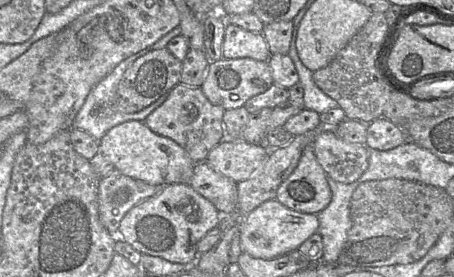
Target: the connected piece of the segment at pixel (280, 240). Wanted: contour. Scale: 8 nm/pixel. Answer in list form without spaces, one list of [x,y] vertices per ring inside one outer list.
[[[276,199],[265,201],[245,216],[238,232],[241,251],[259,259],[274,259],[295,251],[310,236],[318,233],[316,214],[302,213],[281,204]]]

